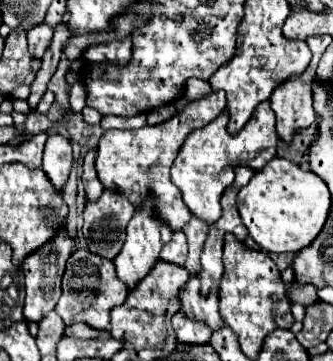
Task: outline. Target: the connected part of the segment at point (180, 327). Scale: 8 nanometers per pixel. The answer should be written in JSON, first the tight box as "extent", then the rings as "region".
{"extent":[171,311,211,345],"region":[[[183,311],[175,313],[175,317],[171,317],[171,323],[177,333],[177,341],[181,341],[181,343],[203,345],[203,343],[209,343],[209,339],[211,339],[211,329],[207,329],[207,325],[203,325],[203,321],[187,319]]]}

